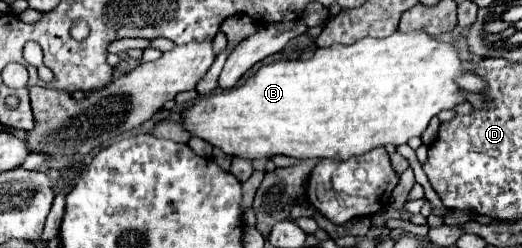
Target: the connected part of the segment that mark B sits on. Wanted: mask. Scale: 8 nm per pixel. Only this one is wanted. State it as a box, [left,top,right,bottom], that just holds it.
[184,31,466,159]

